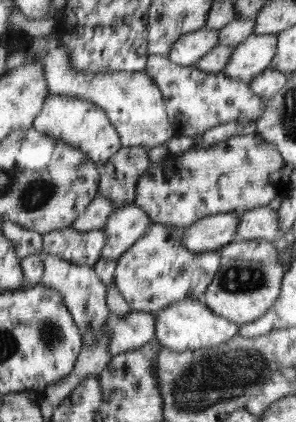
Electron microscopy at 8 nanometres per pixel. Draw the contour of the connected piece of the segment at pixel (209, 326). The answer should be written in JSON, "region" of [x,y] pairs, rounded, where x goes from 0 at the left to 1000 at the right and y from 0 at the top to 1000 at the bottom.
{"region":[[[679,709],[601,713],[551,727],[547,737],[527,737],[524,751],[524,803],[541,818],[571,829],[622,834],[635,829],[709,827],[740,822],[807,794],[807,770],[730,746]]]}

